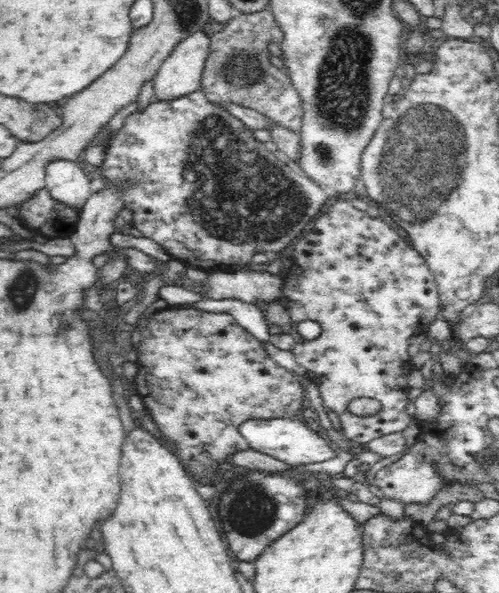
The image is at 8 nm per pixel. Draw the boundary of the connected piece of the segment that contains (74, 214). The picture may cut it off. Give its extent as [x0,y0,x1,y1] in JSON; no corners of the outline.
[18,188,81,239]

